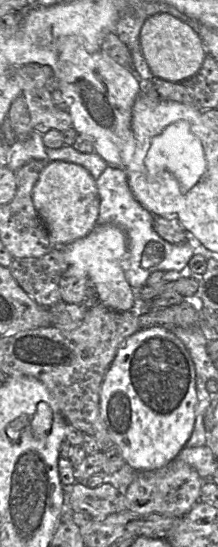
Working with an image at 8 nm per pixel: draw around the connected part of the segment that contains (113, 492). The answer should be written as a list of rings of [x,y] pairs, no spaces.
[[[76,481],[66,488],[66,509],[86,510],[94,520],[102,521],[110,514],[127,510],[127,502],[125,493],[111,483],[89,488]]]

